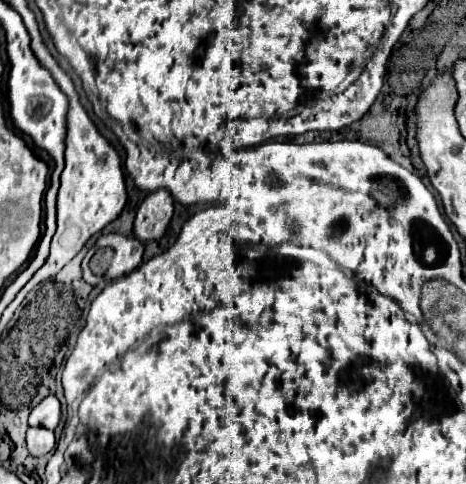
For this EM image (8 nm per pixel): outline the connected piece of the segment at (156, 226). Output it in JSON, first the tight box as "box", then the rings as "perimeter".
{"box":[133,189,175,243],"perimeter":[[[157,189],[149,193],[139,205],[133,235],[145,243],[151,239],[159,239],[167,231],[173,213],[175,213],[175,199],[167,189]]]}

